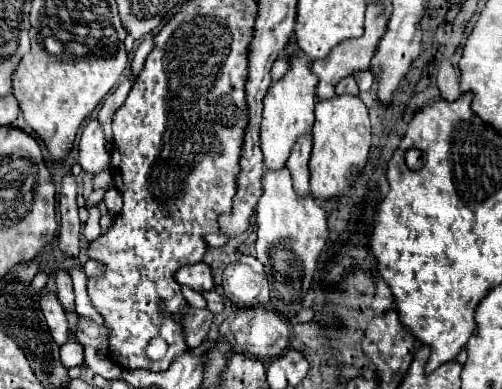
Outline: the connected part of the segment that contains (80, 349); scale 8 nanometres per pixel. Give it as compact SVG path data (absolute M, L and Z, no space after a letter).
M72 335L70 339L60 347L60 359L66 367L80 365L84 361L84 345L80 345Z

